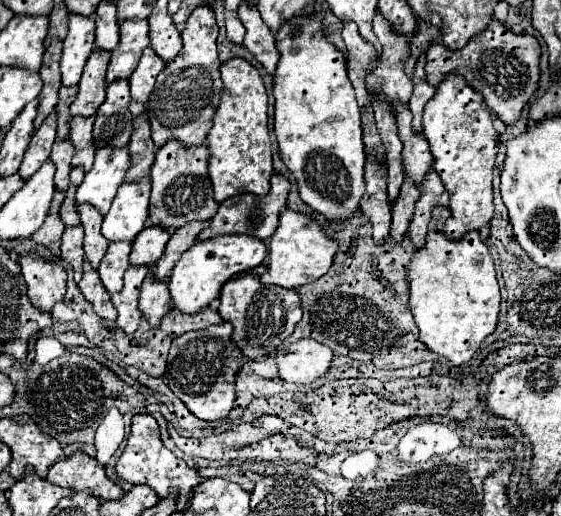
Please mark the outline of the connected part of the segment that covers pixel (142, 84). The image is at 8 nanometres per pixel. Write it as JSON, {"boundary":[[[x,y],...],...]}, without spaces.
{"boundary":[[[145,48],[143,54],[141,54],[141,60],[135,68],[135,72],[131,74],[129,78],[129,84],[131,84],[131,112],[133,116],[141,114],[145,110],[145,102],[149,100],[149,94],[153,90],[153,84],[155,84],[155,78],[157,74],[165,68],[165,62],[161,58],[157,58],[157,54],[153,52],[153,48]]]}

